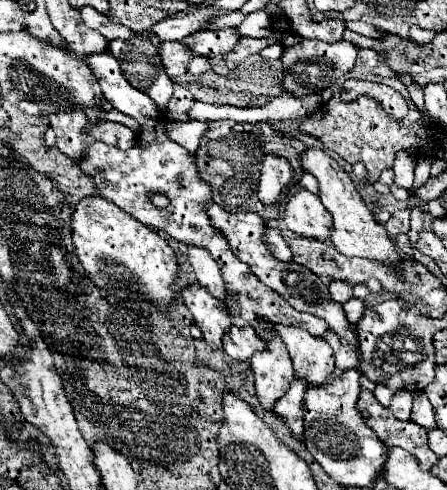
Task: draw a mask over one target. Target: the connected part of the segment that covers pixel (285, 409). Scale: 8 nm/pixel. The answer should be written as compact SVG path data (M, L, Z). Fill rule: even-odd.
M293 379L287 395L277 401L275 413L285 421L289 427L289 433L295 439L301 439L303 435L303 395L305 395L307 383L303 379Z

